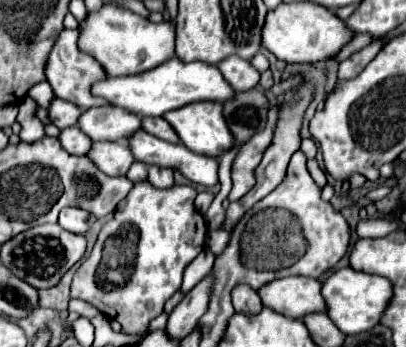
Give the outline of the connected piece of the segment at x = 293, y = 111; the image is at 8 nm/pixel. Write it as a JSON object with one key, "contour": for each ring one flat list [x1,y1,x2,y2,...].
{"contour":[[304,82,304,84,298,88,298,92,294,94,292,100,288,100,288,102,284,102,284,104,278,106,278,120,276,120,276,128,274,128,272,142,270,142,270,146,264,150,262,160,260,160,260,164,258,164,256,170,254,170,256,184,254,184,254,188,252,188,248,194,244,194,240,200,230,202,228,210,226,210,226,224,224,224,226,230,230,230,248,208,252,208,252,206,254,206,258,200,262,200,266,194,270,194,270,192,284,180,286,168,288,168,288,162,290,162,290,156,300,148,300,140,302,140,302,138,300,138,300,128,302,128,302,120,304,120,306,108,308,108,308,104,310,104,312,98,314,98,314,90,316,90,316,88,314,88,312,82]]}

